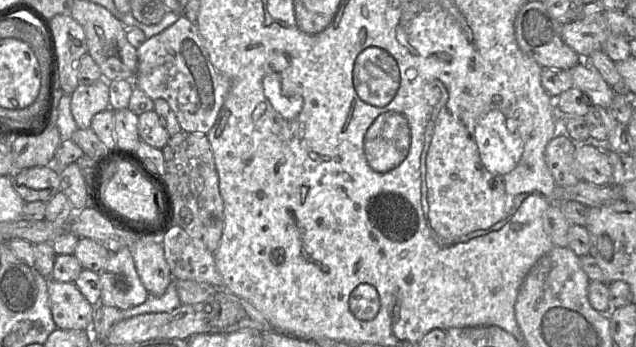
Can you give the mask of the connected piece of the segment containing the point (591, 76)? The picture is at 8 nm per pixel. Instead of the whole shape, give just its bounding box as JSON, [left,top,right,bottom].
[567,61,616,107]

